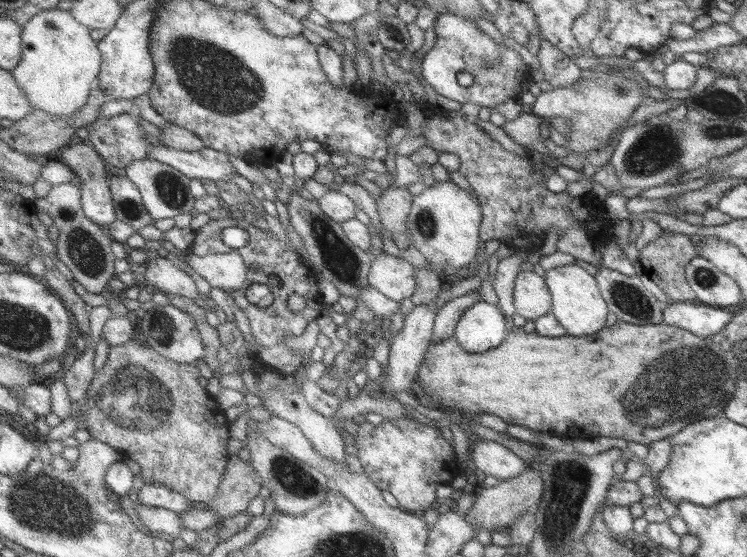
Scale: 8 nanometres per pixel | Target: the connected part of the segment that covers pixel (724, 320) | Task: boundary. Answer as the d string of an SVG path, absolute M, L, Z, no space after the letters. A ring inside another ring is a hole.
M668 302L663 310L662 324L683 328L700 338L718 338L731 319L726 308L696 303Z

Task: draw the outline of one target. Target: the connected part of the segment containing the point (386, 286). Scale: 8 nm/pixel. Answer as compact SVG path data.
M384 252L375 258L369 279L371 286L400 302L412 299L419 286L415 264Z

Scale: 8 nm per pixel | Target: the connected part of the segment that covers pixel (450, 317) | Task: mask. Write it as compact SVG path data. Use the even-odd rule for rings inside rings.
M470 292L466 295L453 298L446 306L441 308L435 326L434 342L444 342L453 337L455 326L462 316L462 313L475 302L482 301L479 293Z

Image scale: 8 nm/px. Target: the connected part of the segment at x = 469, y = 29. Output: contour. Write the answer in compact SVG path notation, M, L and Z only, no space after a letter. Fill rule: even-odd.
M440 15L434 24L434 30L438 34L438 40L423 58L422 76L436 92L460 104L471 102L490 109L509 100L528 99L528 88L522 84L531 80L532 70L524 63L520 53L494 43L475 22L464 20L460 16ZM458 72L468 72L474 82L468 87L461 86L456 80Z

